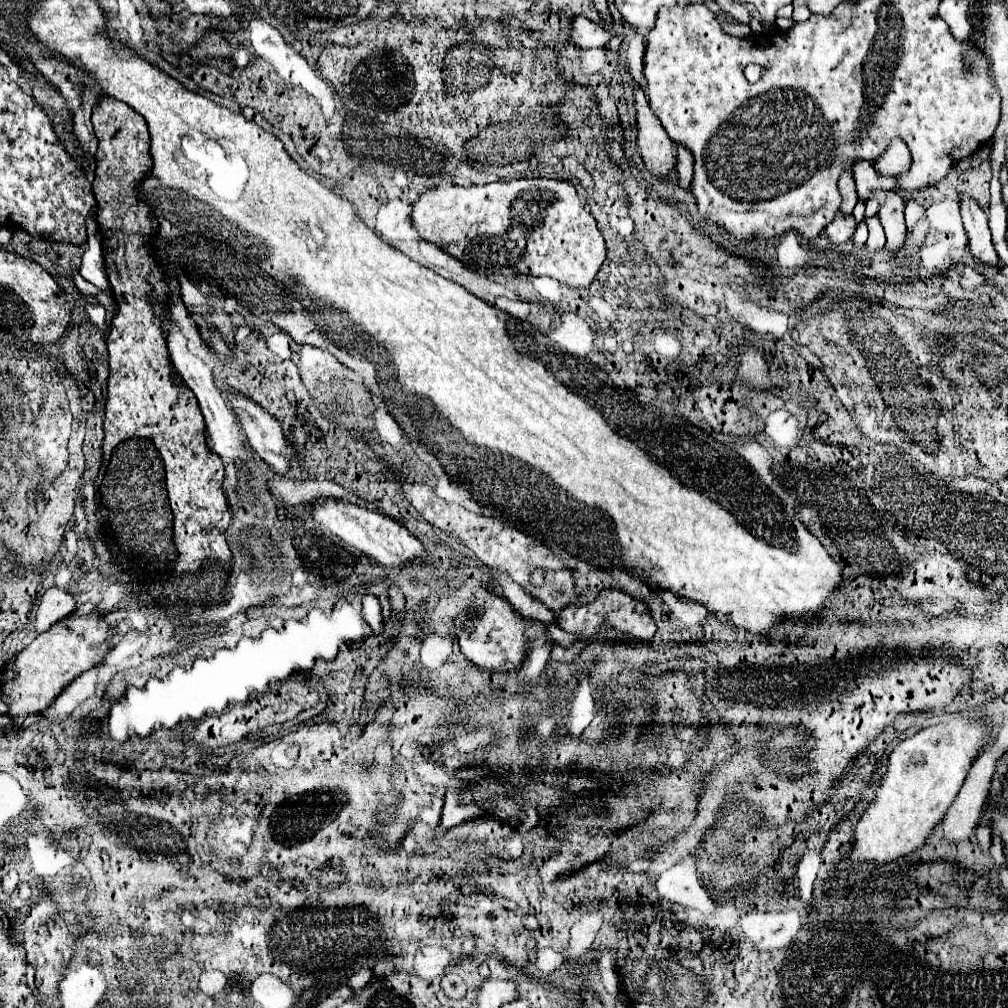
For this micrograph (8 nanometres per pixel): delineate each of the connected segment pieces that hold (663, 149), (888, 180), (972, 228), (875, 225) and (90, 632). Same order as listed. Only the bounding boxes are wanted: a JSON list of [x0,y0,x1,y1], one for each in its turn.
[[635,89,677,175],[853,159,897,199],[959,193,999,267],[863,217,885,251],[3,611,113,727]]

